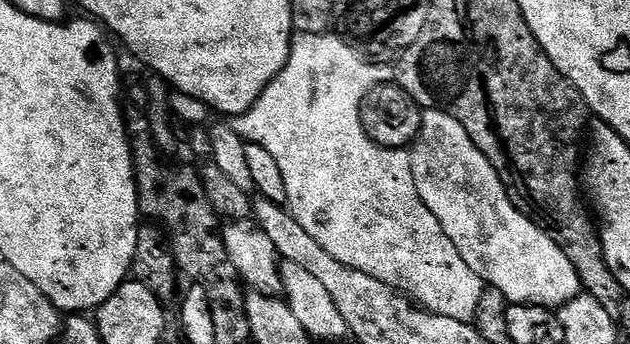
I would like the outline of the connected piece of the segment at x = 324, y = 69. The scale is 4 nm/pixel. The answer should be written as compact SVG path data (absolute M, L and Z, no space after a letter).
M335 34L297 35L292 41L291 50L288 51L286 66L276 75L274 82L270 82L270 86L266 86L266 90L261 94L256 106L231 121L232 129L247 143L262 146L266 150L270 150L270 154L274 154L274 162L278 162L278 168L282 170L282 176L286 181L288 211L292 213L298 226L302 226L302 230L306 230L306 234L310 234L310 238L314 238L314 242L318 242L318 246L322 246L322 250L326 250L326 254L330 254L330 258L338 258L338 262L342 262L354 270L362 270L362 274L370 274L370 278L378 278L378 282L386 282L397 292L411 298L420 307L427 308L429 312L465 322L475 321L478 298L482 298L486 285L483 280L478 278L478 274L474 274L474 270L470 270L470 266L466 266L466 262L462 262L462 254L458 254L458 246L454 246L454 242L450 242L450 238L446 238L446 230L442 230L442 222L438 222L438 218L434 218L434 214L430 214L426 202L422 202L422 198L418 194L418 186L414 186L411 155L403 148L378 146L366 134L360 117L360 101L368 90L376 85L378 80L373 70L366 66L358 66L359 62L360 60L356 61L356 59L350 58L349 52L342 50L342 45L339 44Z

